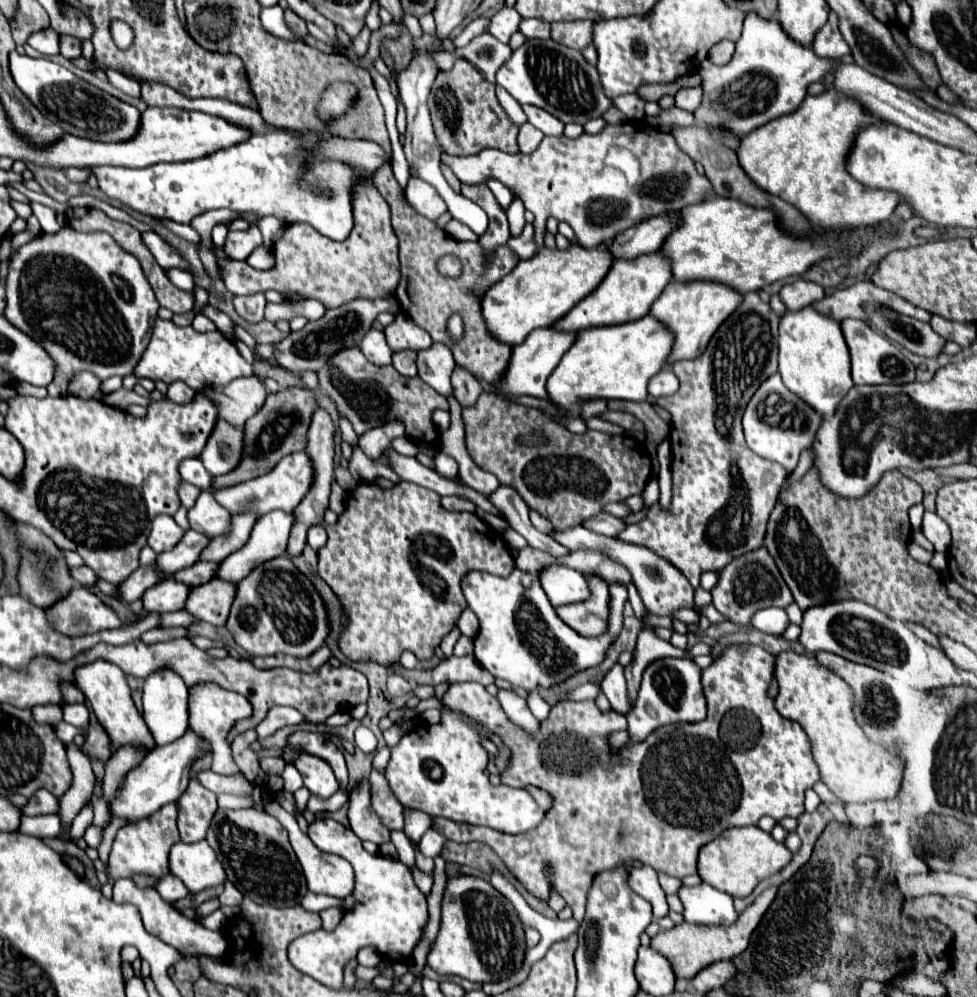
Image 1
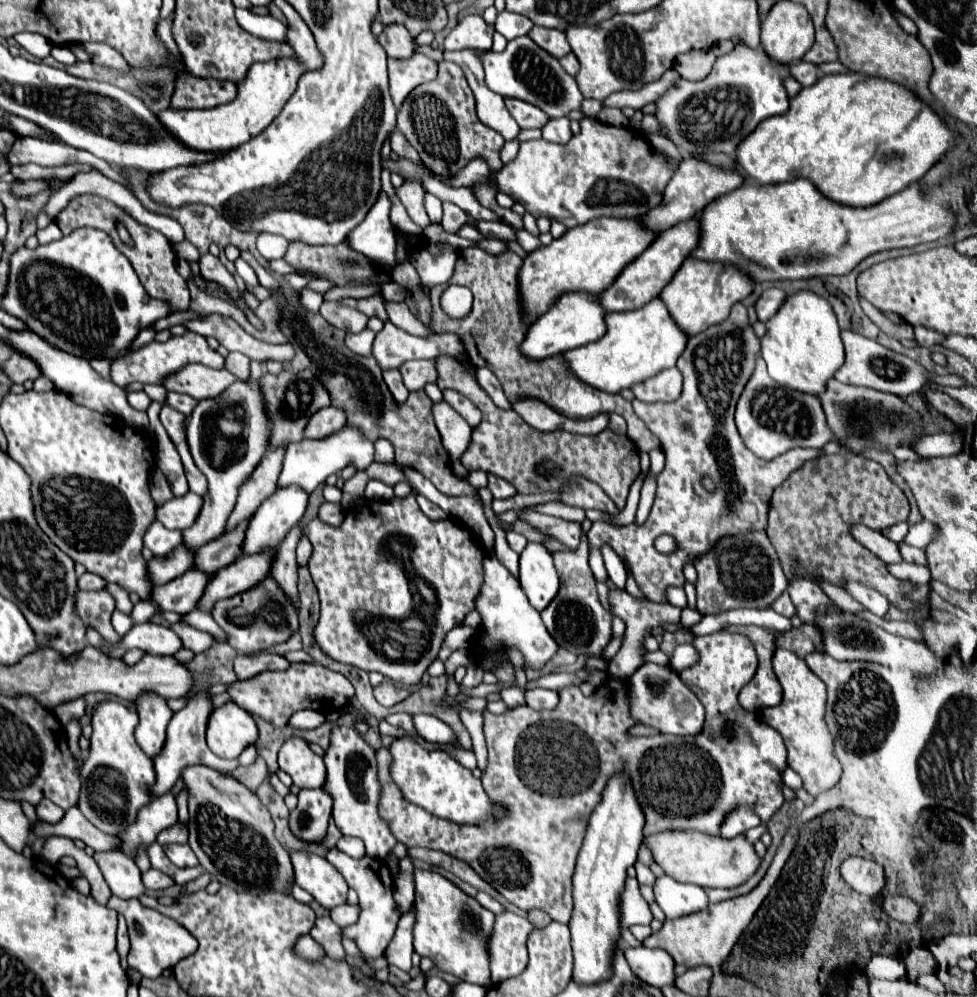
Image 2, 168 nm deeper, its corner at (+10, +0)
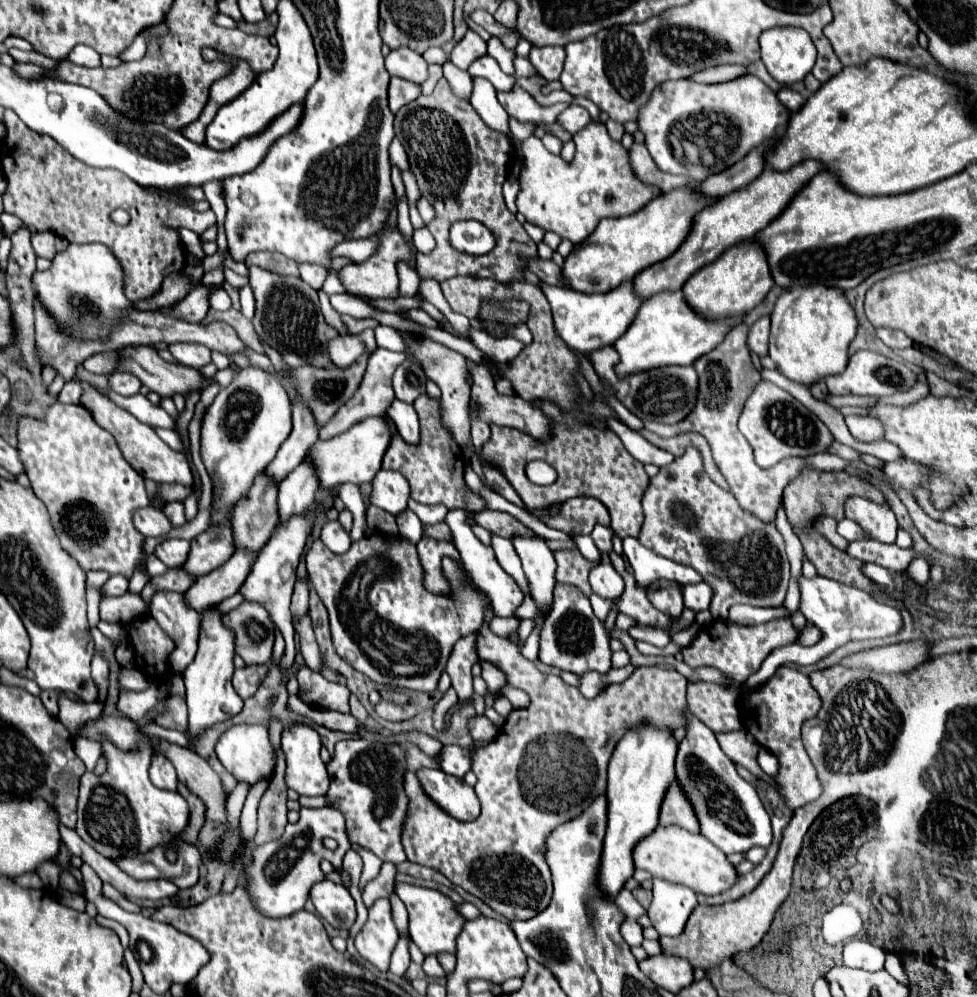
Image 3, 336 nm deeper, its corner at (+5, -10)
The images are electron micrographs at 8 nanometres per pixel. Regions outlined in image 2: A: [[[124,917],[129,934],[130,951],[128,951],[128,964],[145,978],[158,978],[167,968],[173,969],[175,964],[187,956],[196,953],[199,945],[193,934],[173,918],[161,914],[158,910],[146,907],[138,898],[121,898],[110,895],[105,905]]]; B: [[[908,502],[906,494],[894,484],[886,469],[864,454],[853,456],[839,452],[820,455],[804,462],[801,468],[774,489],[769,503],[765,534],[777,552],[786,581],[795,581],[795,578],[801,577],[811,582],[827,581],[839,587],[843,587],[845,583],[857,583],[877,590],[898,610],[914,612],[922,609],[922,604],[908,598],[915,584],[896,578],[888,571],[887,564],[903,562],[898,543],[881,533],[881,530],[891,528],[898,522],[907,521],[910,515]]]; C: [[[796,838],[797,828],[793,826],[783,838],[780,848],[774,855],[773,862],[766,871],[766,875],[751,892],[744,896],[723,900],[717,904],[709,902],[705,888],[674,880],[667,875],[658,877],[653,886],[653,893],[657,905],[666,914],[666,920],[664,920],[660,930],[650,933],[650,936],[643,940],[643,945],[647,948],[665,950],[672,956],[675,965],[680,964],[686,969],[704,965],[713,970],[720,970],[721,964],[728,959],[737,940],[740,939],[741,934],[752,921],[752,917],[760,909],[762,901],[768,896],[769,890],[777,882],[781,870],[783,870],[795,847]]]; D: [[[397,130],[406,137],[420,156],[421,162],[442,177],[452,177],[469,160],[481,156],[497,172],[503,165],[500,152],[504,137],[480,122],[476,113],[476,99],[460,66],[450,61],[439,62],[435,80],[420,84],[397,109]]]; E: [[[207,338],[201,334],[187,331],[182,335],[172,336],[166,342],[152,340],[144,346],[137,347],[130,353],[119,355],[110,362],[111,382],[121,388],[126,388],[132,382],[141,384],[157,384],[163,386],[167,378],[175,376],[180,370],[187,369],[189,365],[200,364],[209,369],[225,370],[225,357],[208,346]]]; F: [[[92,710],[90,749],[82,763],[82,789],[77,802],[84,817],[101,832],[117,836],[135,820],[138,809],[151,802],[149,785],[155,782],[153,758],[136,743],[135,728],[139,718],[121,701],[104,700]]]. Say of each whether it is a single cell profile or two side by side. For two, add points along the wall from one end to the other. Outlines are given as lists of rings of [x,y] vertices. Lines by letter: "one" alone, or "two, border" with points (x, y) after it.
A: one
B: two, border (880, 532), (862, 524), (855, 524), (850, 529), (850, 532), (867, 549), (887, 563)
C: two, border (711, 903), (699, 912), (666, 919)
D: one
E: one
F: one

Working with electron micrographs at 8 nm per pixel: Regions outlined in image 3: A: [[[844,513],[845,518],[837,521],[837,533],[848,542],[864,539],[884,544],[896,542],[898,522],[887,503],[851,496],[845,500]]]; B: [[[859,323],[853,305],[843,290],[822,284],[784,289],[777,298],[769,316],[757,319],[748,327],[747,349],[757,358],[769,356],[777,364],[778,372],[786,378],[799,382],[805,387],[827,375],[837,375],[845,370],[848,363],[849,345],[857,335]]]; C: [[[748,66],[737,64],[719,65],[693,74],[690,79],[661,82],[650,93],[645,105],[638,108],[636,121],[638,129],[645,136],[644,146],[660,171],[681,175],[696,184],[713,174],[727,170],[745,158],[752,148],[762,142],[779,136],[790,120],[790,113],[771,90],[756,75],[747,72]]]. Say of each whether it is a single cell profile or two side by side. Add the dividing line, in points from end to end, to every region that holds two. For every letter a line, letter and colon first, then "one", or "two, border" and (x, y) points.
A: two, border (845, 518), (854, 521), (862, 529), (866, 538)
B: two, border (769, 316), (768, 336), (768, 355)
C: two, border (748, 74), (737, 76), (727, 82), (713, 84), (691, 79)

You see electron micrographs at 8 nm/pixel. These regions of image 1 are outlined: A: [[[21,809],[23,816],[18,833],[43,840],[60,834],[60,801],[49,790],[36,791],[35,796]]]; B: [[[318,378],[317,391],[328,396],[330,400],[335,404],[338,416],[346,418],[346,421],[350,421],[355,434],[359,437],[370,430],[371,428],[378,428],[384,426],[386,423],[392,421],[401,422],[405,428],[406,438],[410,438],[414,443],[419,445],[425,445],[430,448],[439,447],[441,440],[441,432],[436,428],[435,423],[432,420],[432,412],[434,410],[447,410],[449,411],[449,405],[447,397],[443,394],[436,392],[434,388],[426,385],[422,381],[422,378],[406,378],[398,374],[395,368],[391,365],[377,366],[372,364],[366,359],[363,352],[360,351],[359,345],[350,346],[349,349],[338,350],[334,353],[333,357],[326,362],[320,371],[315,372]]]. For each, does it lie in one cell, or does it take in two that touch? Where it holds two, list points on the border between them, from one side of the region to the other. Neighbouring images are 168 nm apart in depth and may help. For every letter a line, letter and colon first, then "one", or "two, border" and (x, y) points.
A: two, border (58, 814), (40, 815), (23, 815)
B: one

